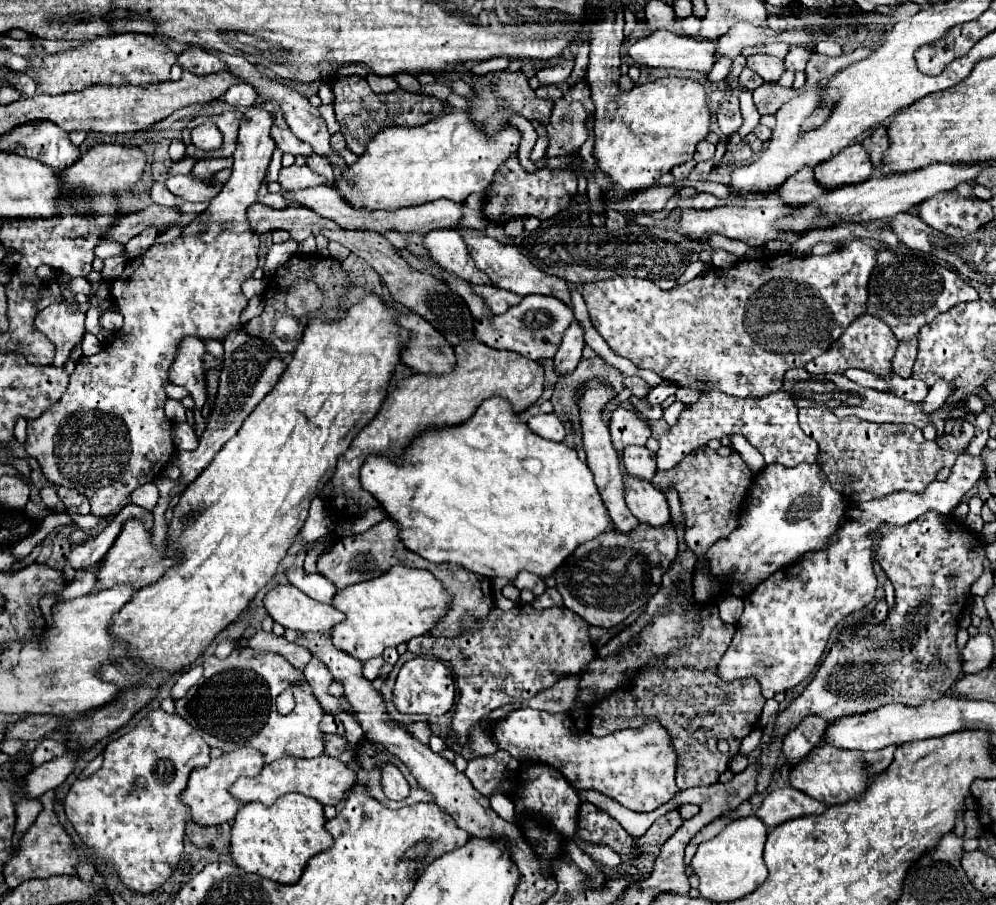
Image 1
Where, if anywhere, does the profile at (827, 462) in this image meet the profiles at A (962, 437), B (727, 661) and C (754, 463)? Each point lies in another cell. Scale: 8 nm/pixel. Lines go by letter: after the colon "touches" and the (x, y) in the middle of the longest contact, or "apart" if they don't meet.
A: touches (946, 448)
B: touches (896, 492)
C: apart

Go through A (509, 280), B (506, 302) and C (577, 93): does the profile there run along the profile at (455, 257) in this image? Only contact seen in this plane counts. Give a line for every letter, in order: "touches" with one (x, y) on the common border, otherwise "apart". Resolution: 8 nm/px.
A: touches (472, 258)
B: touches (482, 285)
C: apart

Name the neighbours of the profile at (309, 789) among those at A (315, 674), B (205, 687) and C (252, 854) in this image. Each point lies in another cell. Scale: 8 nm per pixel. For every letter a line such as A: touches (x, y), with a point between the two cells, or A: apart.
A: apart
B: touches (294, 756)
C: touches (285, 795)

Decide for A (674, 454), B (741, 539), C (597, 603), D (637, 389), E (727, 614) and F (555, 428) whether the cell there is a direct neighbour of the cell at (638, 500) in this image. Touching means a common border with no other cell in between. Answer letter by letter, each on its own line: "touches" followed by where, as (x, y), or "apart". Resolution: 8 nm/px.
A: apart
B: apart
C: touches (654, 526)
D: apart
E: apart
F: apart

